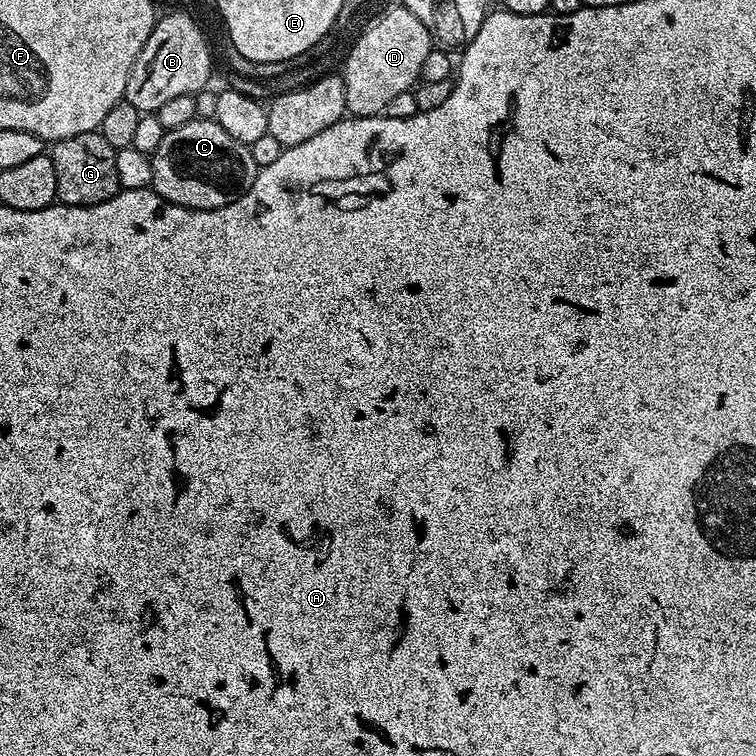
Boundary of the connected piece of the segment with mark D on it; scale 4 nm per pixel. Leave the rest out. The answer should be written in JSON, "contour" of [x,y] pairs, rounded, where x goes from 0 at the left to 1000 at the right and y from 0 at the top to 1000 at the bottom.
{"contour":[[[542,13],[517,16],[508,28],[485,41],[464,77],[452,81],[458,144],[467,155],[500,153],[525,124],[549,118],[556,106],[558,82],[569,71],[574,54],[566,37]]]}

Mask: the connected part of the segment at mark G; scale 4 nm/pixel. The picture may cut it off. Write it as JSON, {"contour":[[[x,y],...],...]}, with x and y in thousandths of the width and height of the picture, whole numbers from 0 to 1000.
{"contour":[[[131,172],[114,177],[98,177],[67,192],[66,205],[71,214],[74,237],[74,265],[93,272],[124,272],[140,267],[160,253],[156,224],[151,220],[153,197],[135,183]]]}

